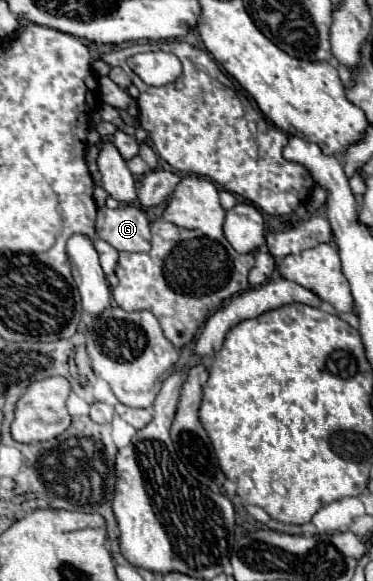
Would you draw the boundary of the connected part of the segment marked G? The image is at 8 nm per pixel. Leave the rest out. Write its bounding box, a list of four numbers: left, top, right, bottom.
[97,205,151,251]

